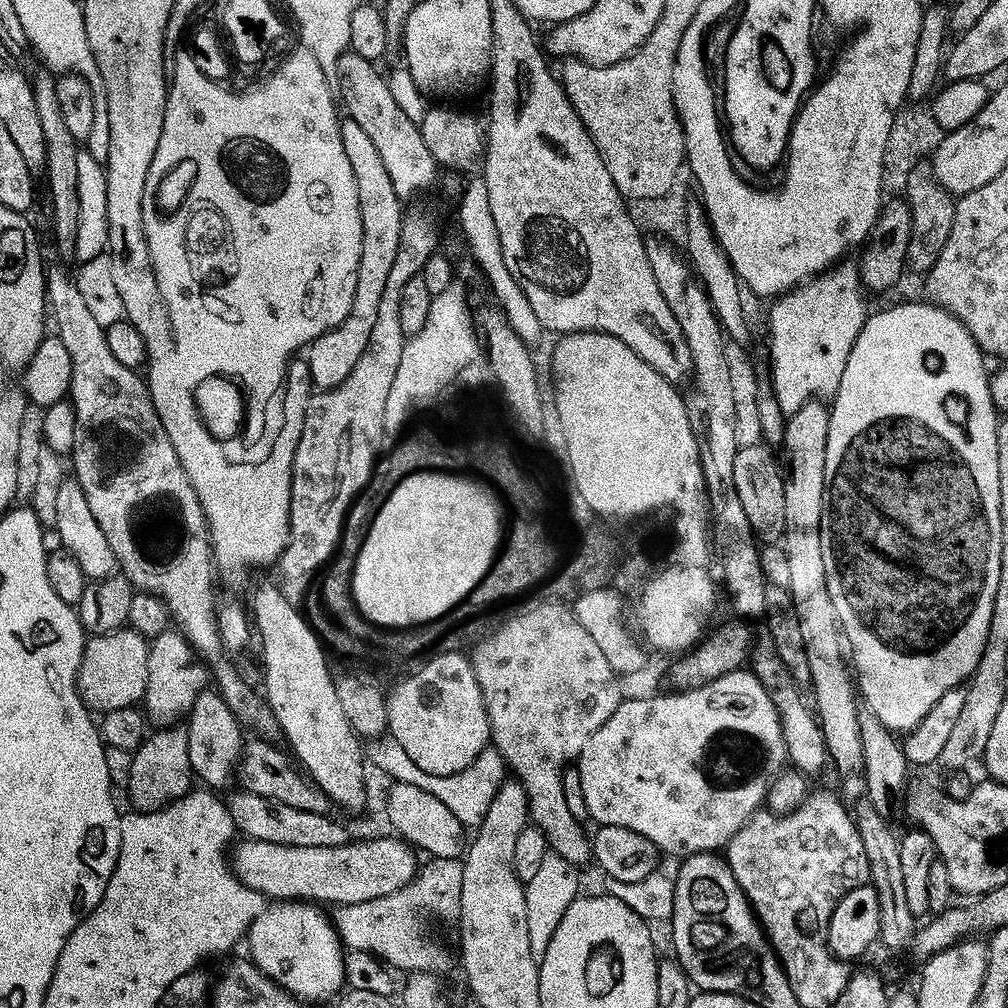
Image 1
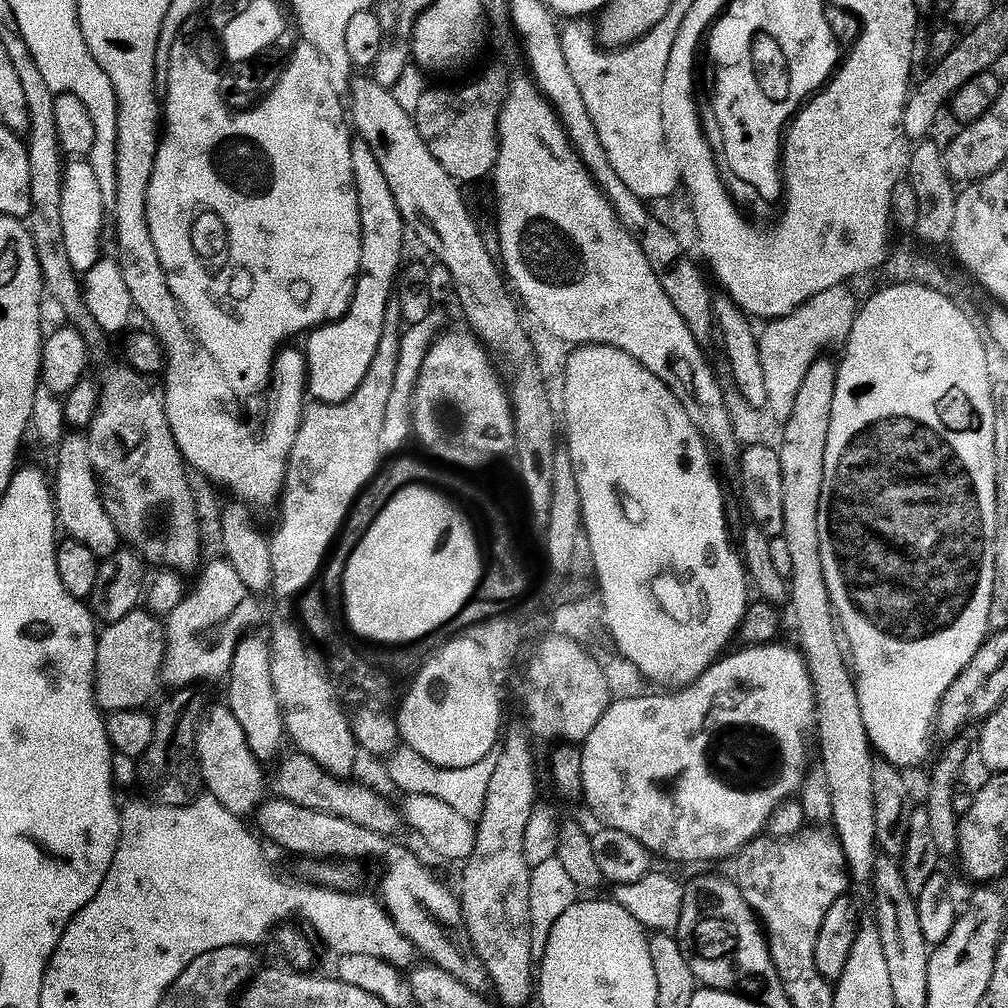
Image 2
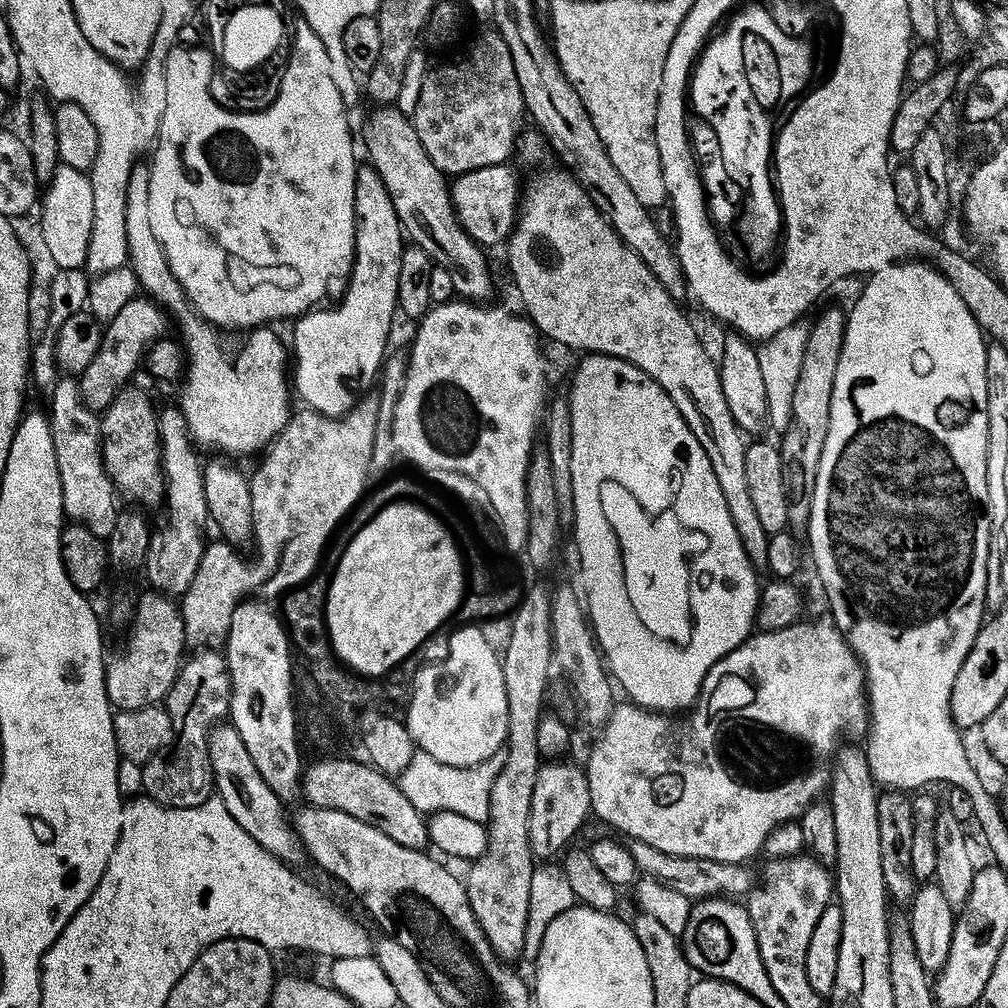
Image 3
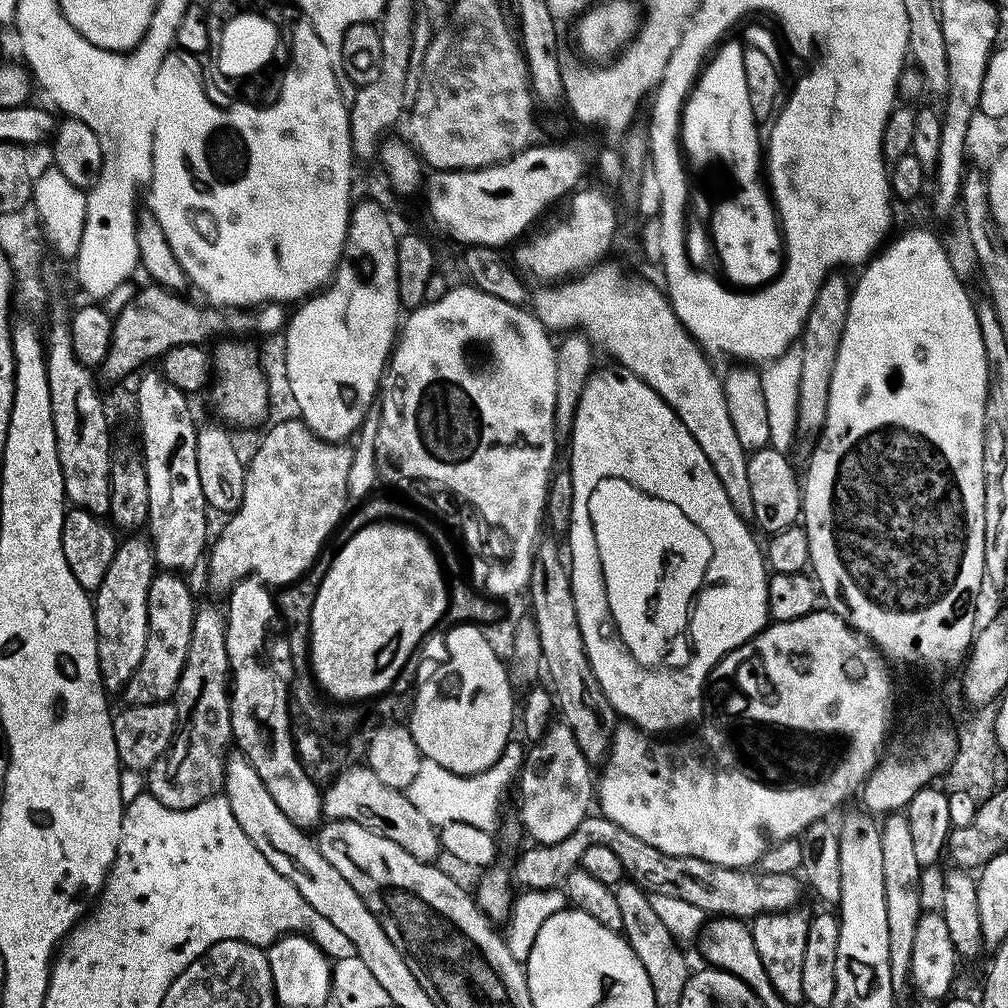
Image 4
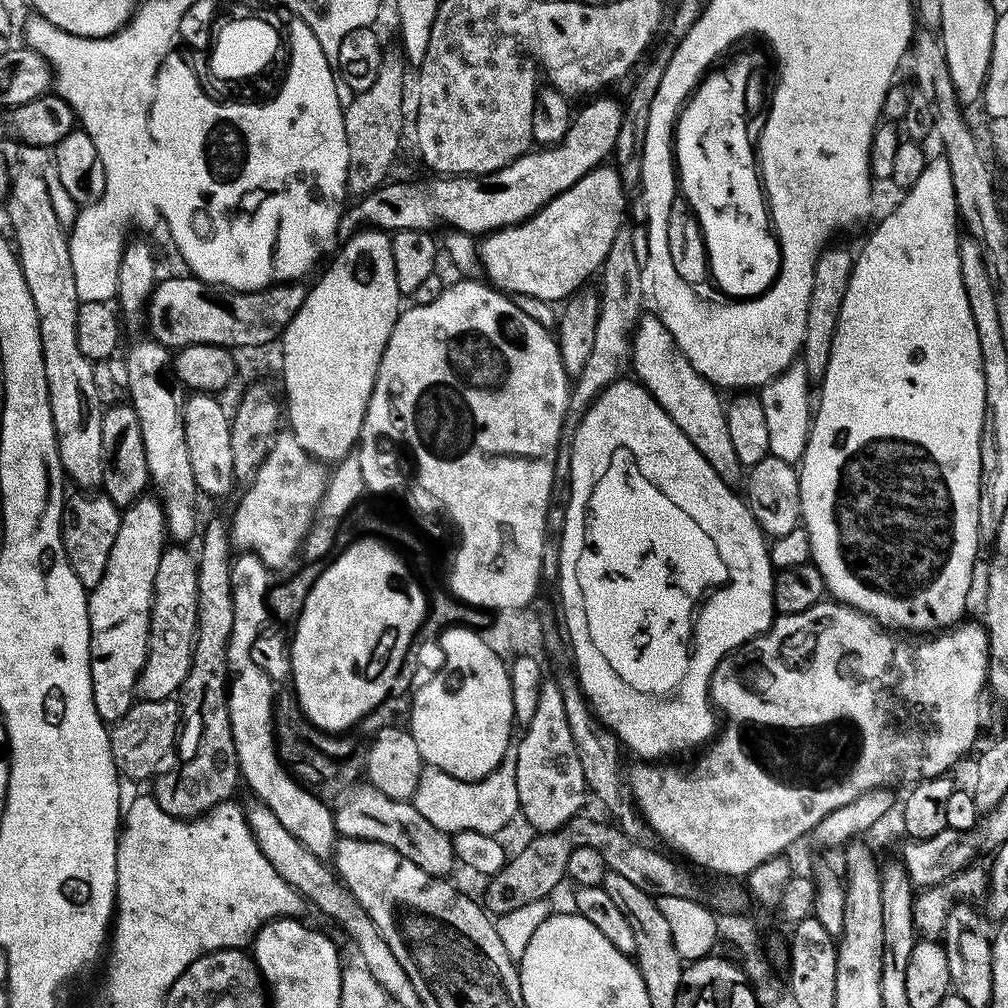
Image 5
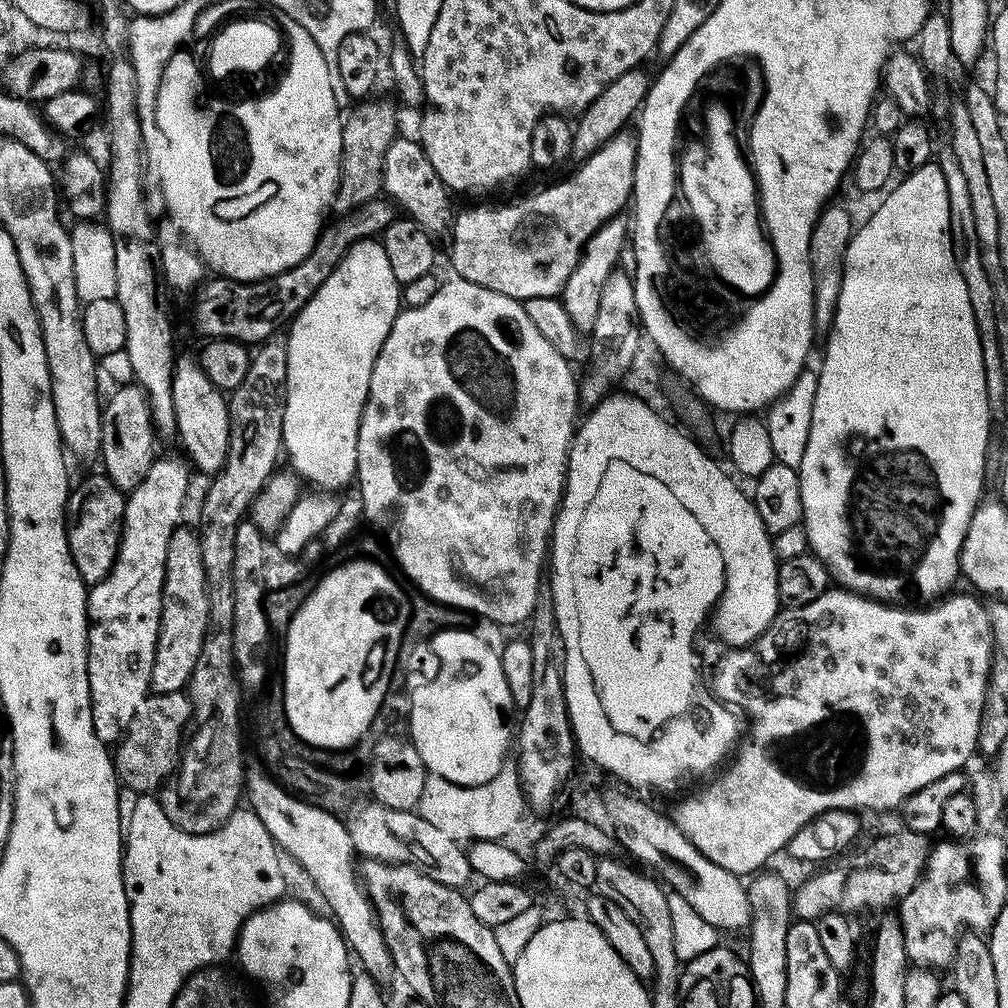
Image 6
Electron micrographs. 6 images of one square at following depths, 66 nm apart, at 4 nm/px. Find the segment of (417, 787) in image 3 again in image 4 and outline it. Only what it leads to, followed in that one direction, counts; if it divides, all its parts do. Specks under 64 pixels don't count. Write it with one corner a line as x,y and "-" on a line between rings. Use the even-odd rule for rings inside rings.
516,738
509,739
504,753
490,766
472,776
460,776
457,772
438,766
438,762
421,759
417,772
406,789
408,801
426,817
426,822
437,826
466,822
466,826
478,826
478,830
490,833
497,831
501,823
500,807
504,804
504,795
508,787
517,783
526,753

